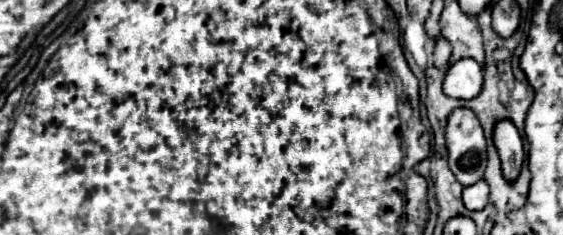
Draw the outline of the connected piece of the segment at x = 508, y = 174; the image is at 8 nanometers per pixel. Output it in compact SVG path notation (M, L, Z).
M509 119L497 123L495 133L495 147L499 151L501 163L503 163L503 177L505 181L513 183L517 181L521 167L523 167L523 159L525 159L525 151L523 151L523 141L519 131L513 127L513 123Z

